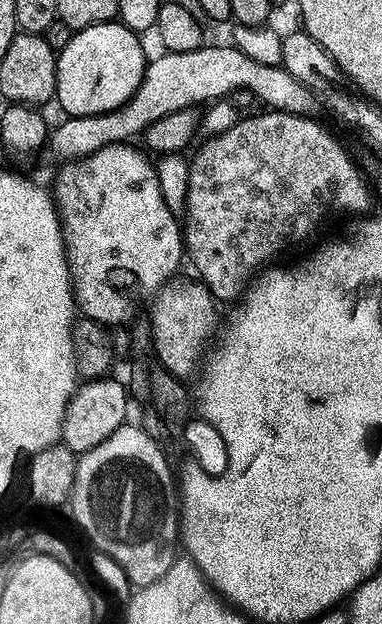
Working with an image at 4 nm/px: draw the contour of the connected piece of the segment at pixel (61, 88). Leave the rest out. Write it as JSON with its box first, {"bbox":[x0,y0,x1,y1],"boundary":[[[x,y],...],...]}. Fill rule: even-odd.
{"bbox":[56,20,148,117],"boundary":[[[117,20],[93,25],[87,29],[77,30],[71,36],[68,47],[58,54],[58,88],[56,90],[56,105],[63,109],[63,114],[72,117],[87,117],[112,111],[125,103],[138,90],[142,76],[148,64],[148,56],[142,50],[139,34],[133,33],[128,26]]]}

